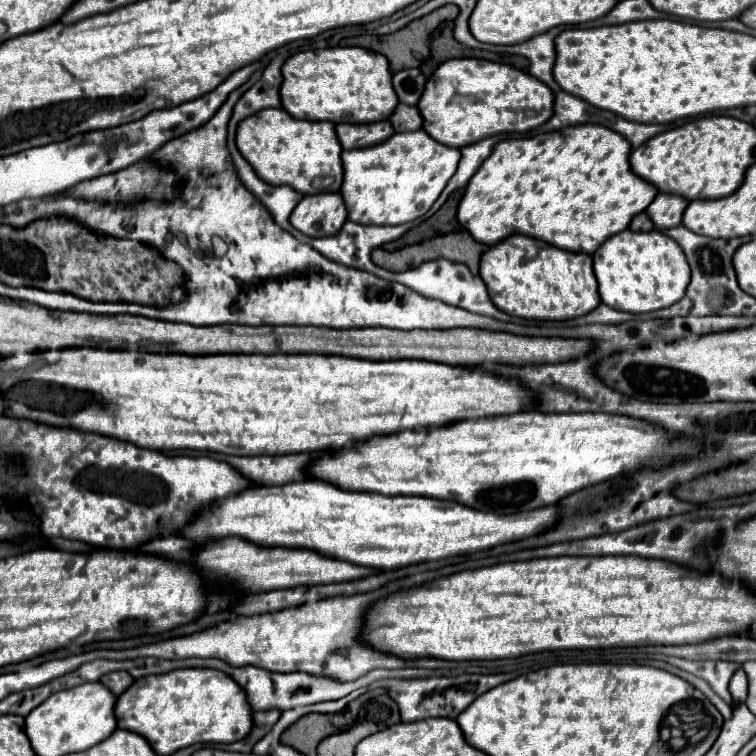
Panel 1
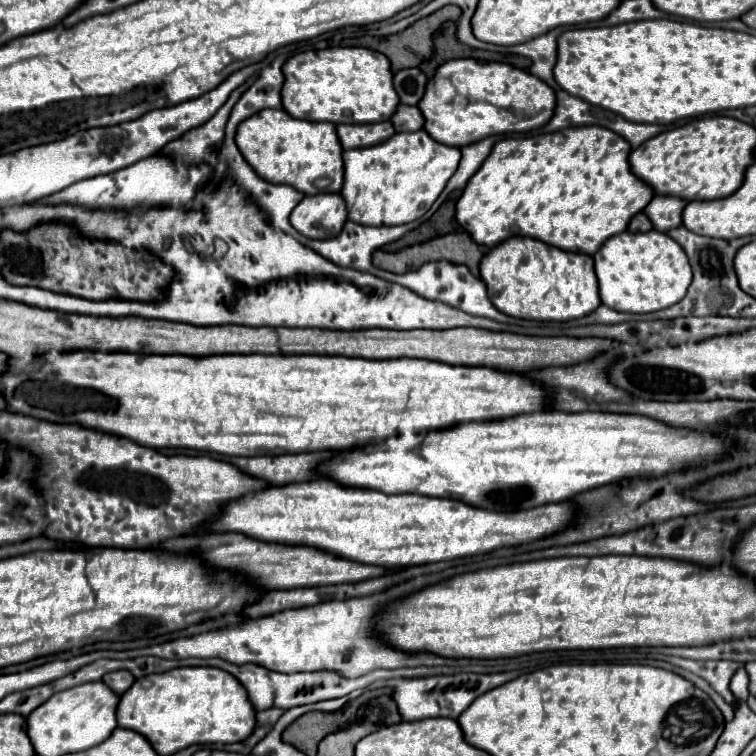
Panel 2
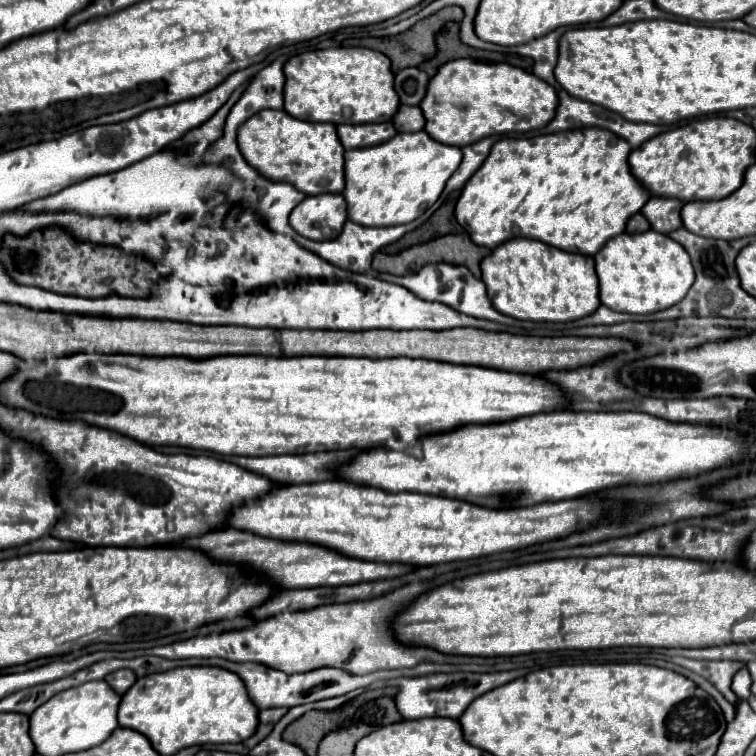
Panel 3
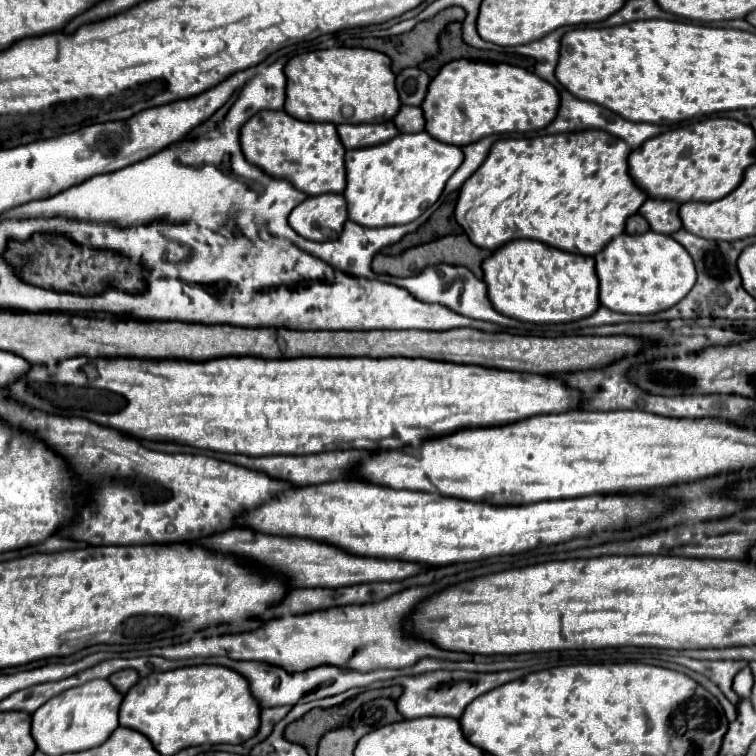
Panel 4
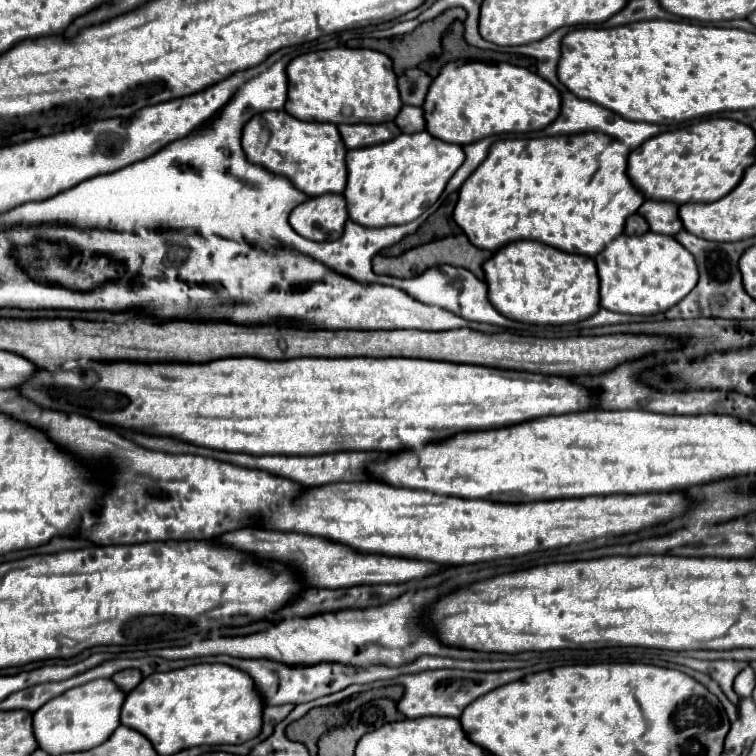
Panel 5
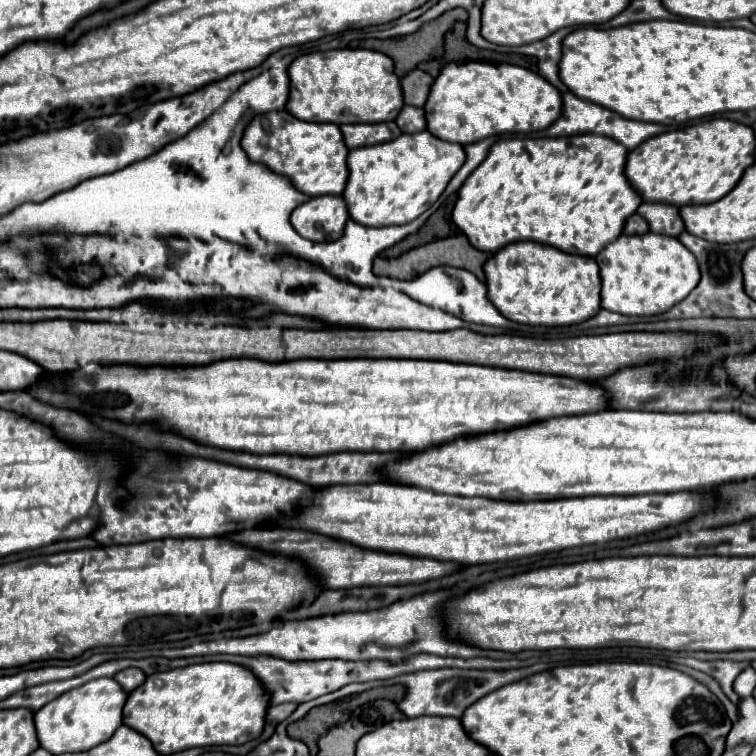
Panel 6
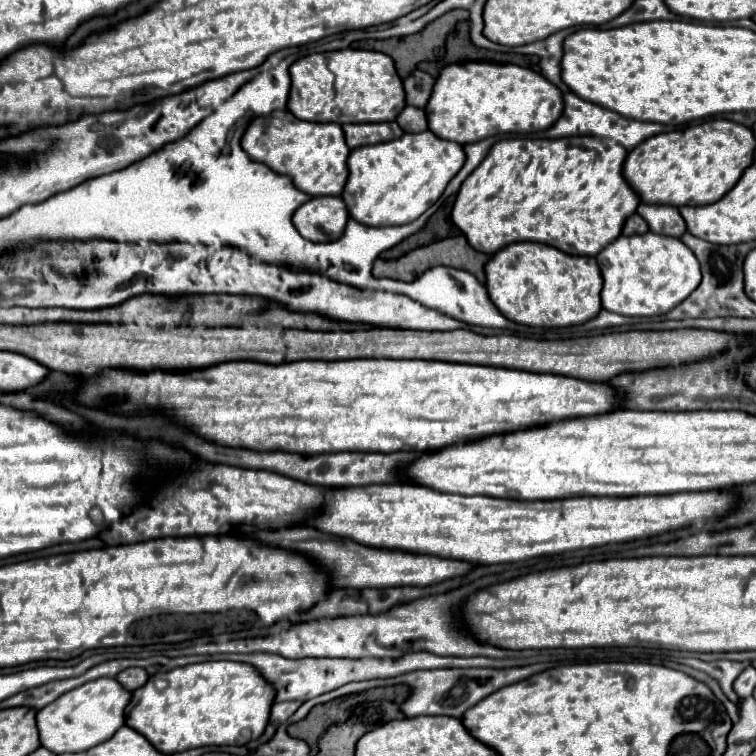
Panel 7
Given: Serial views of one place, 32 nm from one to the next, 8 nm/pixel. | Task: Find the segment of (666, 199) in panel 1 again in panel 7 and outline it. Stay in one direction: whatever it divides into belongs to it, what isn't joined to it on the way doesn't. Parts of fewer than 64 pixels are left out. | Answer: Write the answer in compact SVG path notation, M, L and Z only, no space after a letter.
M640 204L636 210L650 226L652 232L680 238L686 232L686 224L676 206L664 204Z

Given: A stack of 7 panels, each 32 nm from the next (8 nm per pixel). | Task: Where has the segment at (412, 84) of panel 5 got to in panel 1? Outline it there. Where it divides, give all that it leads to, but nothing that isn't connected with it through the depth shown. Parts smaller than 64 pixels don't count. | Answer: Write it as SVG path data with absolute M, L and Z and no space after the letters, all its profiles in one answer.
M418 68L400 70L400 72L396 72L392 76L392 84L394 84L394 90L396 90L400 102L416 104L420 100L420 96L422 96L426 78Z

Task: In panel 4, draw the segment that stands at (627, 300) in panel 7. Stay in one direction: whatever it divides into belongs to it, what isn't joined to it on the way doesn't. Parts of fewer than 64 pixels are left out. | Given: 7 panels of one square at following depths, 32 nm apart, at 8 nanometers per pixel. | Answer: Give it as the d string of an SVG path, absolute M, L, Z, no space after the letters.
M658 232L620 234L596 254L600 304L624 314L656 314L678 304L696 282L692 256L672 236Z

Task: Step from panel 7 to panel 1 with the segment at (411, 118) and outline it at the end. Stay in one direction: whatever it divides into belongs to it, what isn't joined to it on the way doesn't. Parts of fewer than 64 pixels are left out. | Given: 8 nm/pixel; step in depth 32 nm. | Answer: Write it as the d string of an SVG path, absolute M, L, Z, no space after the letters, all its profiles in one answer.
M398 104L390 116L390 122L396 132L410 132L410 130L422 128L422 116L420 116L418 108L408 106L408 104Z

